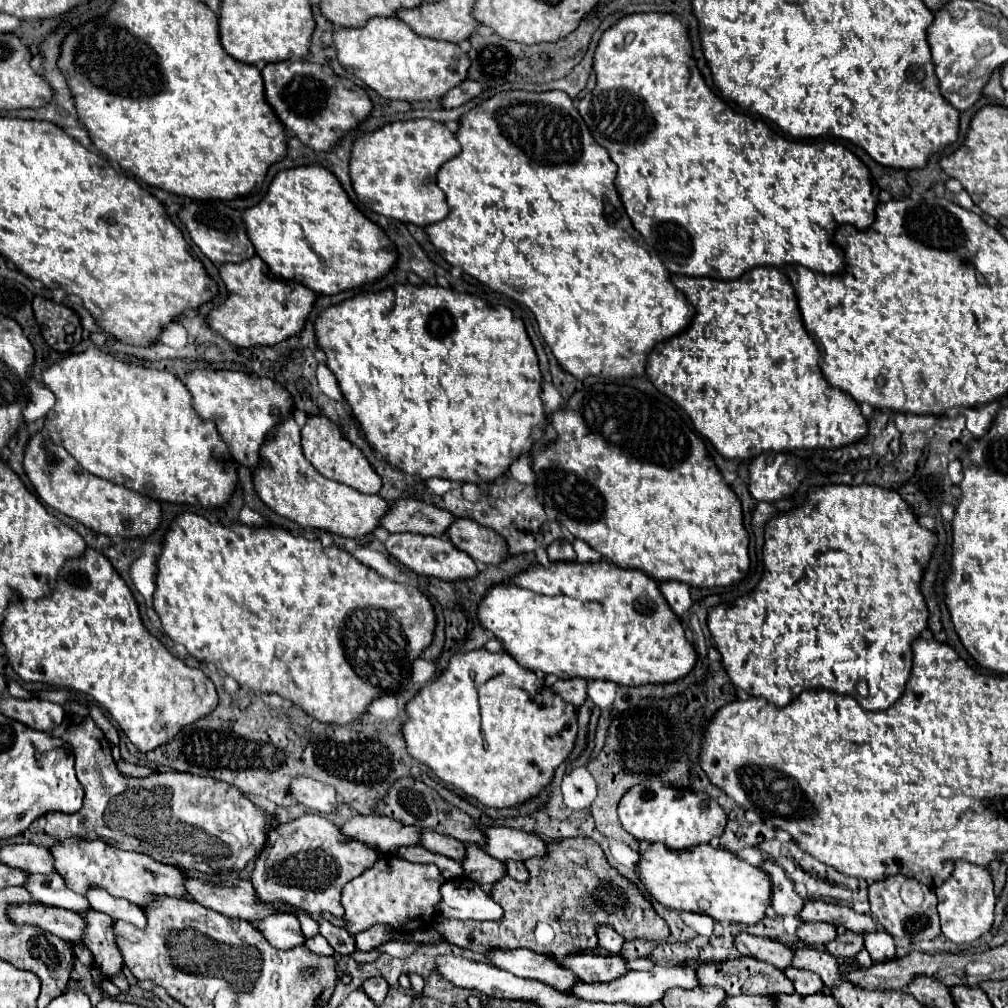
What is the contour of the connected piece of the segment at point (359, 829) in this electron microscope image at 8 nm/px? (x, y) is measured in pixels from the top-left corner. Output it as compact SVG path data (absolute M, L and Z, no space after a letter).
M354 816L342 828L342 834L348 838L364 840L364 844L378 846L380 852L392 854L398 852L402 846L418 846L420 844L420 830L400 824L398 820L386 816Z

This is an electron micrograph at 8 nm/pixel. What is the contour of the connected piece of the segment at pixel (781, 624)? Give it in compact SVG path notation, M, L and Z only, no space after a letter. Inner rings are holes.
M826 486L826 488L812 488L808 492L808 502L788 514L776 516L766 524L764 532L764 576L758 588L744 598L738 598L732 608L716 606L708 612L708 630L716 642L718 652L722 654L722 664L734 682L736 688L742 688L748 696L764 698L768 704L776 708L784 708L804 690L828 690L842 696L852 696L858 704L866 710L888 710L900 696L904 694L906 682L912 674L912 642L920 638L920 634L928 628L928 608L924 602L924 594L920 590L920 582L924 570L932 558L932 552L938 544L934 532L922 528L914 514L910 512L908 504L900 498L898 492L884 490L878 486Z

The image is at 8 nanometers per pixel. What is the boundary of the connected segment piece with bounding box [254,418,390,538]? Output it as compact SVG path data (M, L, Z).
M294 418L280 424L266 442L260 450L260 464L254 468L254 488L266 506L302 528L326 530L344 538L362 538L380 528L380 520L386 516L390 502L378 494L360 494L316 472L302 454L300 426Z

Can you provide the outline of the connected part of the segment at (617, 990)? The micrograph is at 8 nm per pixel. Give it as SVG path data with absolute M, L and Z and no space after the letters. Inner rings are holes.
M656 964L652 970L628 970L624 976L608 982L608 984L576 984L570 994L584 998L584 1000L592 1000L592 1002L628 1002L632 1006L648 1006L656 1000L662 1000L664 992L668 992L670 988L696 988L698 980L696 980L696 968L690 964L678 964L678 966L664 966L664 964Z

